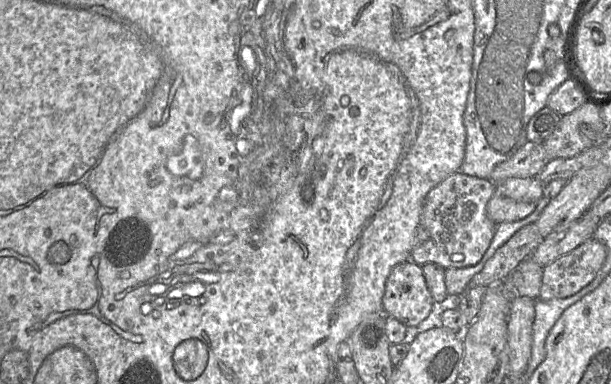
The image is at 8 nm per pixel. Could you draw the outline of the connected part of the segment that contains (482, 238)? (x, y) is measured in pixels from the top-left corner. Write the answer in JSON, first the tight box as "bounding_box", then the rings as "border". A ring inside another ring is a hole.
{"bounding_box":[410,171,496,269],"border":[[[457,171],[432,188],[425,198],[410,259],[422,266],[436,263],[445,269],[476,265],[489,248],[496,224],[487,215],[487,203],[496,184],[487,178]]]}

